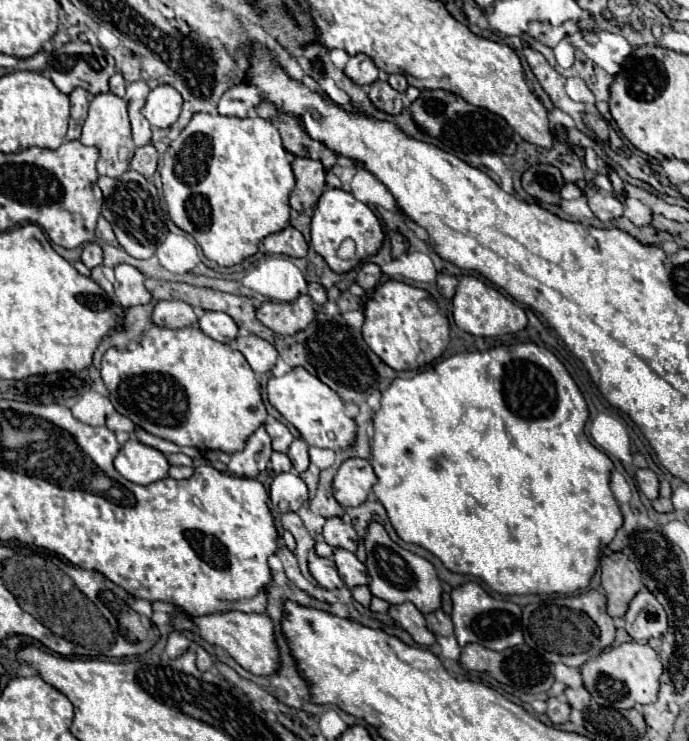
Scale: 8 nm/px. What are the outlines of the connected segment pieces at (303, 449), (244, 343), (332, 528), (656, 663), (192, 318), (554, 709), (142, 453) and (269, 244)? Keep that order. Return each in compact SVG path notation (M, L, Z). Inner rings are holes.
M302 437L294 439L294 443L292 443L290 449L288 449L288 457L290 457L290 461L292 461L292 465L294 465L294 469L296 469L298 473L306 471L308 463L310 463L310 457L308 457L308 443L306 443Z
M256 335L238 337L236 339L236 349L246 357L252 371L256 371L256 373L272 371L272 367L278 361L276 347L268 341L264 341L262 337L256 337Z
M342 517L326 519L322 535L324 535L324 541L332 547L340 547L340 549L346 549L346 551L352 551L352 553L356 551L358 533L350 523L342 521Z
M634 641L622 643L620 647L614 647L612 651L594 657L592 661L584 663L580 671L584 677L584 687L600 705L614 709L632 709L634 705L646 705L656 701L658 681L662 675L662 661L650 645Z
M160 301L154 309L152 321L160 327L178 329L178 327L188 327L188 325L198 323L198 317L192 305L184 301Z
M556 697L548 699L548 711L546 711L546 715L550 717L552 723L556 723L556 725L566 723L570 719L570 711L572 711L572 707L564 699L556 699Z
M130 437L114 459L114 467L128 481L138 485L148 485L160 481L168 475L168 459L158 449L144 445L140 439Z
M292 225L284 227L278 233L272 233L264 239L264 247L270 253L278 255L288 255L288 257L306 257L308 253L308 243L304 241L302 233L294 229Z

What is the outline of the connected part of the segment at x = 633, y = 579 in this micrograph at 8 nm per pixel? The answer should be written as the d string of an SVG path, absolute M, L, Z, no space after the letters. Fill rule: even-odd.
M612 553L602 557L602 587L608 599L608 615L624 617L632 597L642 587L642 575L634 561L624 553Z

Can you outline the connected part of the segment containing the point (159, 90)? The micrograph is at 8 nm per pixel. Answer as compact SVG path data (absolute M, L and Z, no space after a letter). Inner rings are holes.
M158 85L148 93L142 113L150 121L150 125L168 129L178 119L180 109L182 109L182 95L170 85Z

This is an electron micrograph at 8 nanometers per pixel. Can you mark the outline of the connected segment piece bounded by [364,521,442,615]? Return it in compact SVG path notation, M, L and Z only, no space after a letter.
M372 521L368 525L368 531L364 535L364 547L366 547L366 569L372 577L370 591L374 597L380 597L392 605L396 603L414 603L424 615L432 613L440 607L440 579L432 567L432 563L420 555L414 555L408 549L402 549L398 543L390 539L384 525L378 521Z

